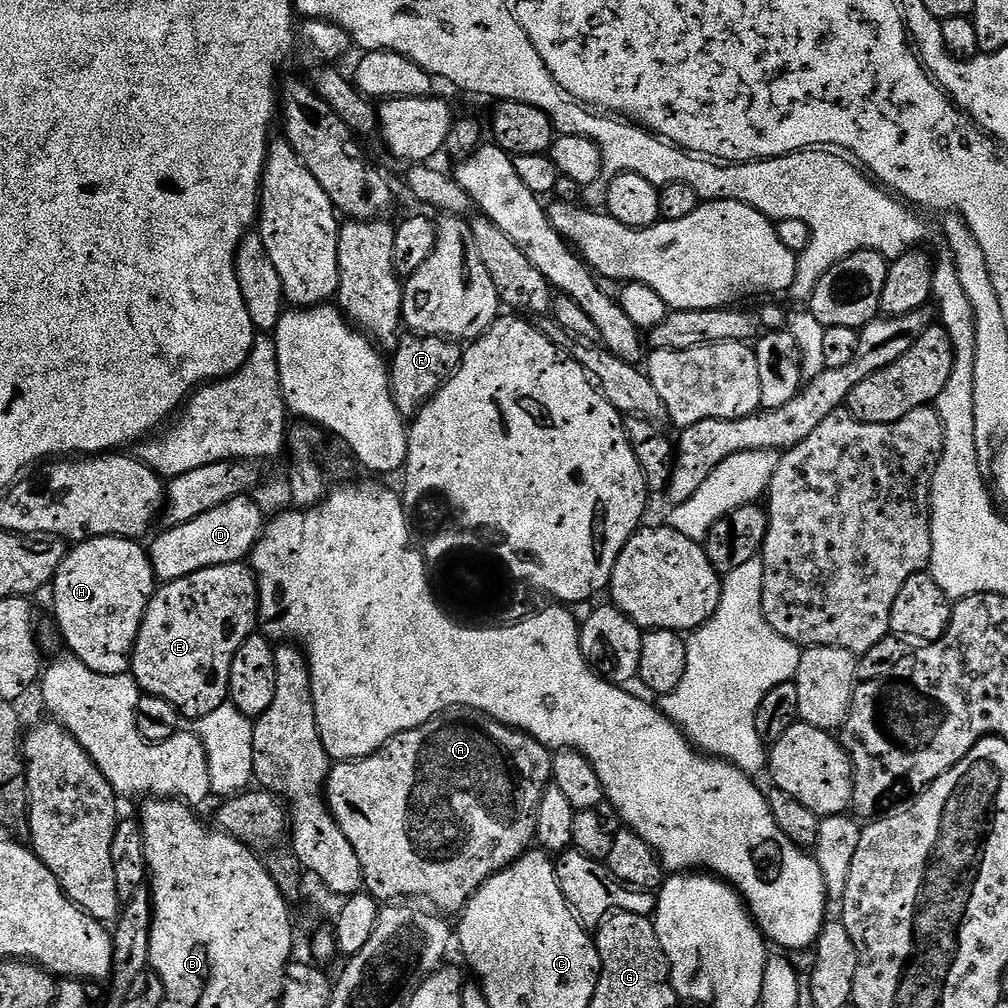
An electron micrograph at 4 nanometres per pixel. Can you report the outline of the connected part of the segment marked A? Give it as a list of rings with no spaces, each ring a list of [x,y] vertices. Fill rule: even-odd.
[[[457,708],[428,720],[422,726],[400,732],[392,740],[386,741],[374,754],[363,756],[360,760],[341,760],[333,763],[326,785],[328,809],[332,811],[332,817],[336,819],[338,826],[342,826],[342,834],[346,834],[350,846],[354,846],[358,862],[362,862],[364,888],[368,895],[381,902],[400,902],[403,901],[400,900],[403,896],[425,896],[437,913],[463,912],[468,900],[495,872],[509,868],[518,857],[533,847],[538,802],[542,802],[542,794],[550,786],[552,757],[553,753],[528,733],[492,720],[482,712],[473,712],[471,708]]]

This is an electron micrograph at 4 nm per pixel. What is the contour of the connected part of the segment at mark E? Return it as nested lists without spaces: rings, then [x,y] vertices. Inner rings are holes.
[[[244,562],[210,566],[206,570],[186,574],[186,578],[161,583],[146,606],[138,638],[132,647],[130,675],[135,687],[141,693],[166,698],[166,702],[173,704],[185,721],[195,722],[218,710],[218,706],[228,700],[230,662],[234,662],[238,646],[257,631],[259,611],[256,576]]]

